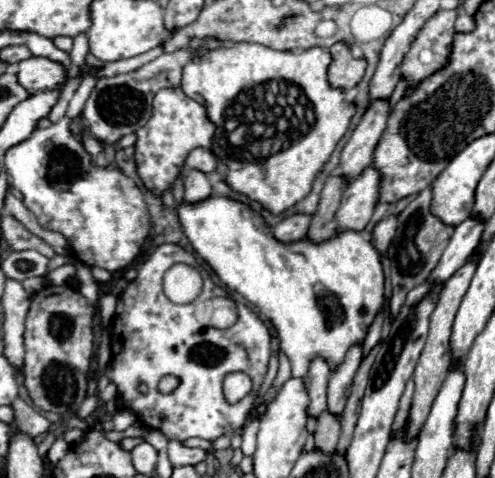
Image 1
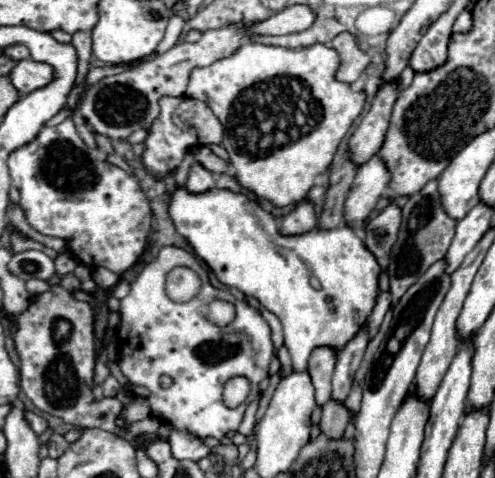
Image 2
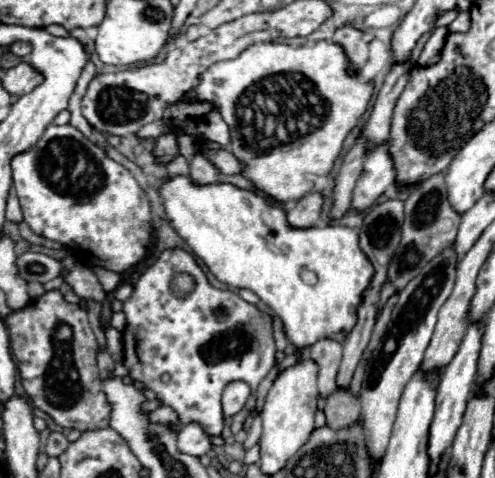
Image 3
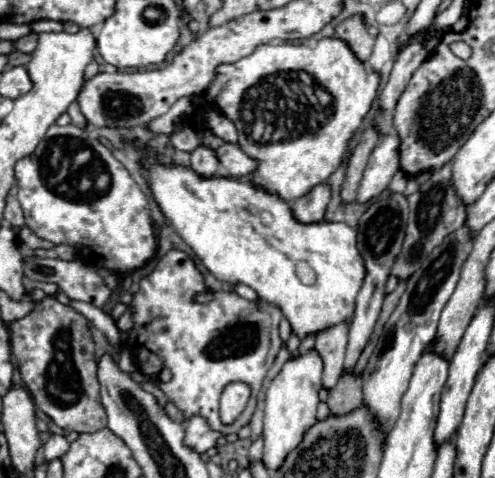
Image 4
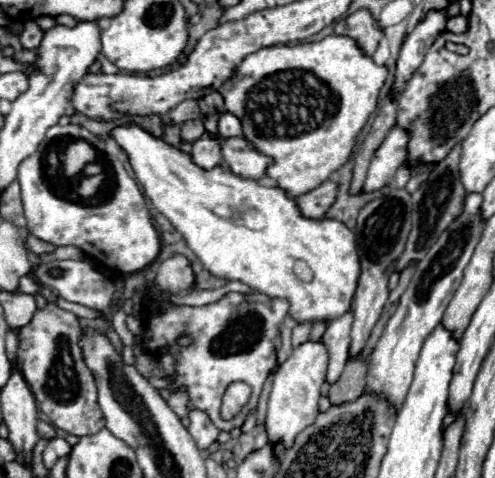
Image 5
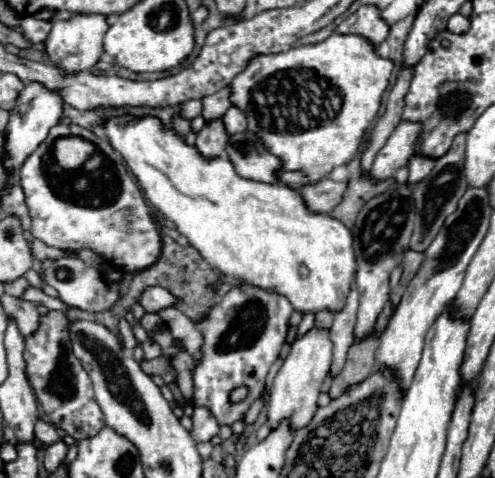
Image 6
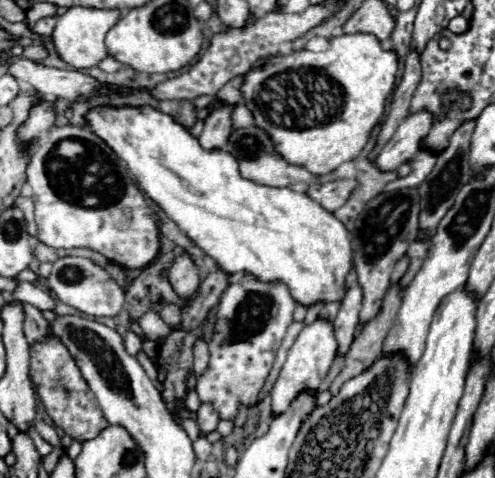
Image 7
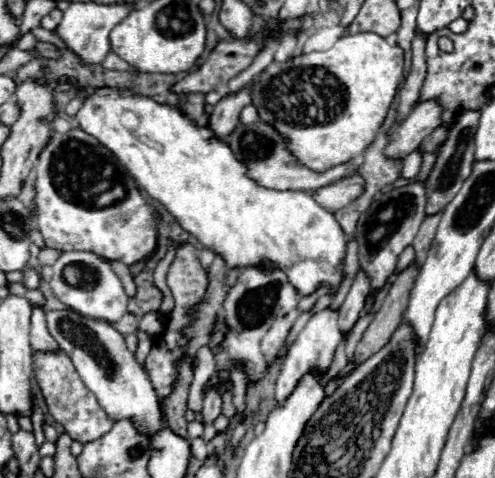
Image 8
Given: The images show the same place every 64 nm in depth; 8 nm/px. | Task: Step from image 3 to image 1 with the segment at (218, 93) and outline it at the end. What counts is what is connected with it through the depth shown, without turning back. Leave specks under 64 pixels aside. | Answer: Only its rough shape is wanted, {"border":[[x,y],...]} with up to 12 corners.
{"border":[[238,42],[184,66],[226,182],[280,214],[356,104],[328,50]]}

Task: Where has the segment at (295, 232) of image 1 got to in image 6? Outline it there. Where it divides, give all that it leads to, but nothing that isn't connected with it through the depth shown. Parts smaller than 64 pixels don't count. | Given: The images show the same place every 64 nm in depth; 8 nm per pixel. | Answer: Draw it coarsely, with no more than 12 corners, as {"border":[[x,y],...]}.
{"border":[[324,178],[300,194],[312,212],[330,214],[348,182]]}

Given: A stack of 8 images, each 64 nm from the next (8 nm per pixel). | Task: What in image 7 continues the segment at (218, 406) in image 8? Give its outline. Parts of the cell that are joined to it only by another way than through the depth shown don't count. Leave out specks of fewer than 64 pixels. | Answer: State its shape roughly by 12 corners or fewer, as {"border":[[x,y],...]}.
{"border":[[202,404],[196,414],[202,434],[216,430],[220,416],[212,404]]}

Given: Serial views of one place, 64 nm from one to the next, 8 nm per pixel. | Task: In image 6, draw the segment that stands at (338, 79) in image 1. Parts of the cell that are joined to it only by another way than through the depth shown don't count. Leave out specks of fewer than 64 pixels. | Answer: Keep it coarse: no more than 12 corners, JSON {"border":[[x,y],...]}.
{"border":[[374,4],[360,6],[338,26],[340,34],[364,36],[374,46],[390,26]]}

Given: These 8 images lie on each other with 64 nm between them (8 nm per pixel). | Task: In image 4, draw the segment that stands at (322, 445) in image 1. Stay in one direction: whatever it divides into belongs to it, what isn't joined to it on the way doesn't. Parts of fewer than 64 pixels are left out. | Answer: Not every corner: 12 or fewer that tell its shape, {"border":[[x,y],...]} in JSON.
{"border":[[344,372],[328,394],[332,414],[362,406],[362,376]]}

